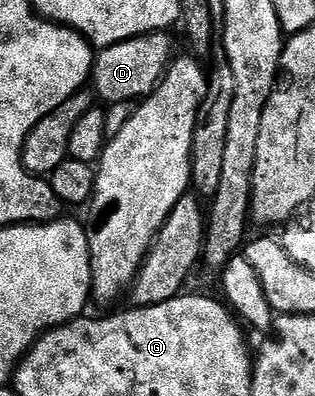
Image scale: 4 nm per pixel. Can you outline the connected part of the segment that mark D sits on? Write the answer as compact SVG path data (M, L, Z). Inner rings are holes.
M169 31L150 32L146 36L137 36L131 40L120 42L116 46L108 46L101 49L97 53L94 62L94 74L92 77L93 95L97 99L99 96L100 99L106 100L105 103L107 105L124 103L126 101L138 102L149 96L161 84L167 68L170 67L172 61L175 59L176 51L174 52L174 44L170 41L170 35Z

